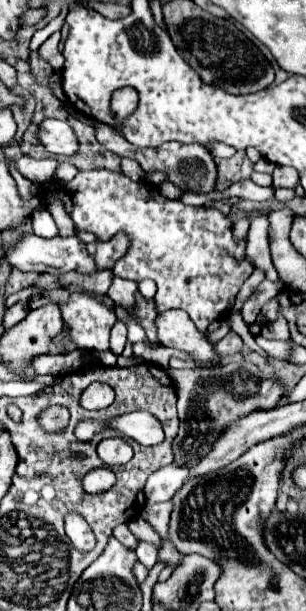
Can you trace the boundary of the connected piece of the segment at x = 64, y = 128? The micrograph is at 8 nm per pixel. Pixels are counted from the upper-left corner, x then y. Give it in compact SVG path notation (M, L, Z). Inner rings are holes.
M43 120L37 126L37 140L51 152L51 154L75 154L77 140L71 126L63 120Z

